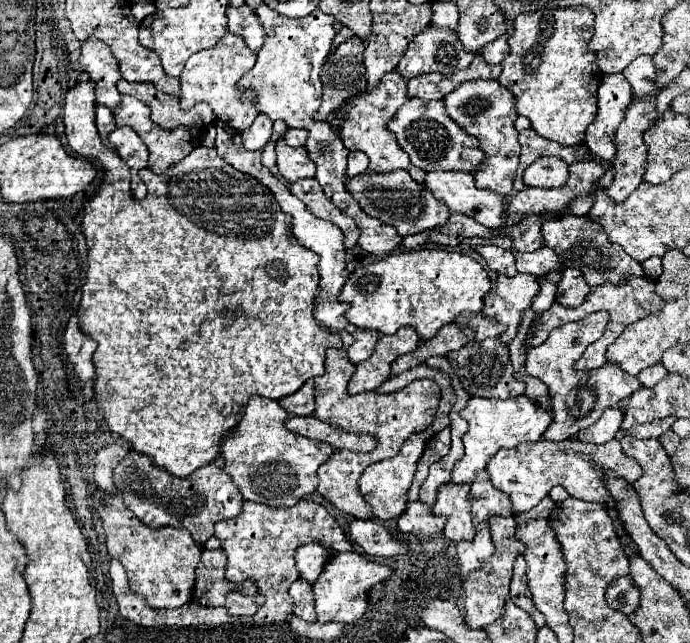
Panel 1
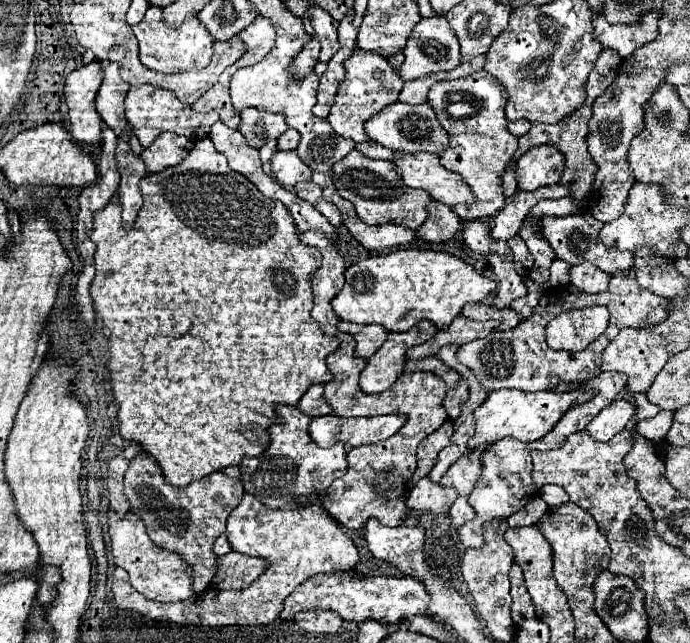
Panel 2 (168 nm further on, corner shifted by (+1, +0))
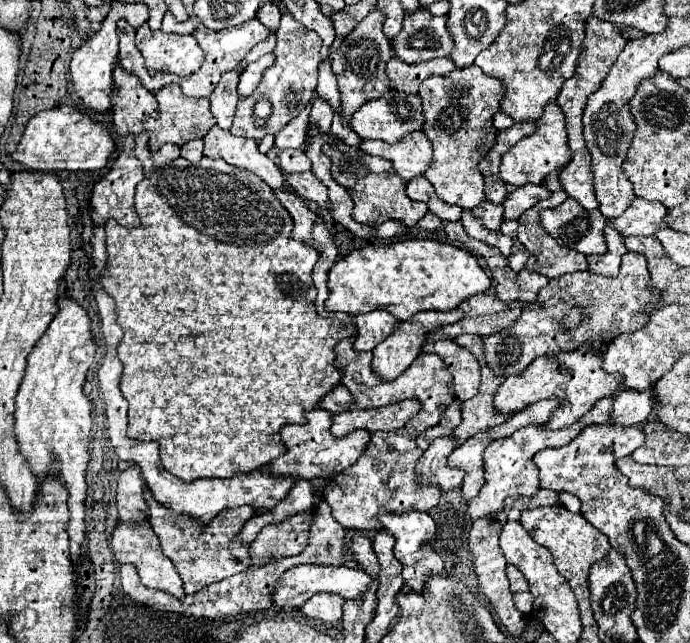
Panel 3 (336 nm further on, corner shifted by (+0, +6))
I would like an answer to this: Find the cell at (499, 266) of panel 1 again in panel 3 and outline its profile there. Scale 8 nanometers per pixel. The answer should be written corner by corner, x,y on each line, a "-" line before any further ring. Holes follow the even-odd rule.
482,203
478,207
472,209
472,213
476,215
476,219
482,221
482,225
488,229
488,231
500,231
500,223
502,223
502,213
504,213
504,207
502,205
494,205
494,203

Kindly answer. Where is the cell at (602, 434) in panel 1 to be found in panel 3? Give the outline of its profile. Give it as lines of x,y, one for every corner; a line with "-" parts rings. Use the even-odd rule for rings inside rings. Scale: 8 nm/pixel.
624,389
614,399
614,407
610,413
610,425
626,427
642,423
654,411
654,393
652,391
632,391

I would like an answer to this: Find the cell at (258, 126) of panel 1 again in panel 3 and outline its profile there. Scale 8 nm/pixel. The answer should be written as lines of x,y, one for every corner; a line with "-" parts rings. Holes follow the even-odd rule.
282,9
282,21
276,31
278,43
274,49
276,61
272,67
268,67
262,75
260,85
250,97
240,99
234,123
230,127
232,135
240,137
252,137
260,141
264,135
272,133
276,135
280,129
284,129
294,117
300,115
300,111
310,101
314,89
316,89
316,69
320,63
320,47
322,39
302,23
298,23
286,9

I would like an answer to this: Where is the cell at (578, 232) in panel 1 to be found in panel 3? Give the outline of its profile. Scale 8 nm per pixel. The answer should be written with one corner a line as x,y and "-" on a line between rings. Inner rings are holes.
566,199
554,209
544,209
542,227
564,247
580,251
584,255
606,253
604,223
606,217
594,209
582,209
574,199

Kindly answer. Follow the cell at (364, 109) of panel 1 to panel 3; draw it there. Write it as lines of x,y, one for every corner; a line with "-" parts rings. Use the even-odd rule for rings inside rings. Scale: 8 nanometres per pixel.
374,9
368,17
364,17
358,23
358,27
352,33
346,35
344,45
338,49
338,53
332,59
332,71
338,79
338,89
342,95
340,115
348,127
350,127
350,119
352,119
354,111
358,111
358,107
362,107
362,103
368,103
368,101
378,99
384,93
392,91
390,79
384,69
386,61
392,55
392,47
382,33
382,21
384,21
384,15
378,9

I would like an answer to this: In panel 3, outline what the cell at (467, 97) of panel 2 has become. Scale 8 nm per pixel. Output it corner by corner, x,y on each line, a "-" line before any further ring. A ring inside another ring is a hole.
476,65
456,69
444,77
428,77
422,81
418,95
422,97
426,117
424,133
434,145
434,161
424,177
434,185
442,201
462,209
474,209
486,201
484,179
478,171
478,163
494,145
494,137
498,137
492,117
500,109
504,89
506,87
500,79
482,73

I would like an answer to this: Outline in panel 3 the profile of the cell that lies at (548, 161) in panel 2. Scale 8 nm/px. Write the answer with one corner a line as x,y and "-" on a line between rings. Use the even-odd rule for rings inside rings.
556,103
546,105
544,115
538,119
538,131
534,135
524,137
518,141
504,157
500,165
500,177
514,187
522,187
526,183
542,183
552,171
562,169
570,161
570,149
566,139
566,127
564,127
564,113

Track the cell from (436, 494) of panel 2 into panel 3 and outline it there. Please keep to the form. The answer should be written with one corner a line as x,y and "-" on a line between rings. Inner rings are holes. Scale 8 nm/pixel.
454,437
434,439
416,465
420,485
434,485
440,491
452,491
462,485
464,471
448,467
446,459
454,449

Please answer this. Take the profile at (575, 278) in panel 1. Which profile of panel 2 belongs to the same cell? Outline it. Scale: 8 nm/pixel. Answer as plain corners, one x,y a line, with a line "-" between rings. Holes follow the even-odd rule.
589,261
571,267
571,285
575,285
577,289
581,289
585,293
605,291
609,287
609,281
611,281
611,275
601,271
599,267
595,267

